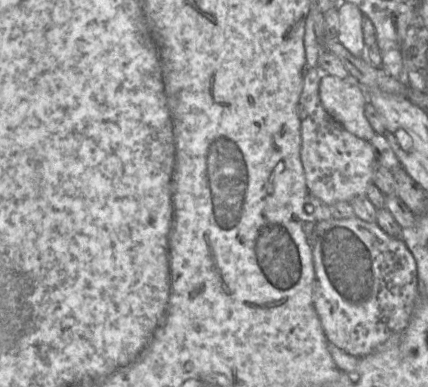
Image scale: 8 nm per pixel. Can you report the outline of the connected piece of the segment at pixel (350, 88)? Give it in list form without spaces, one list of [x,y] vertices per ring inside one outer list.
[[[322,74],[319,84],[320,100],[328,114],[348,132],[369,142],[375,135],[375,131],[364,114],[365,104],[368,101],[365,90],[352,78],[340,79],[328,74]]]

